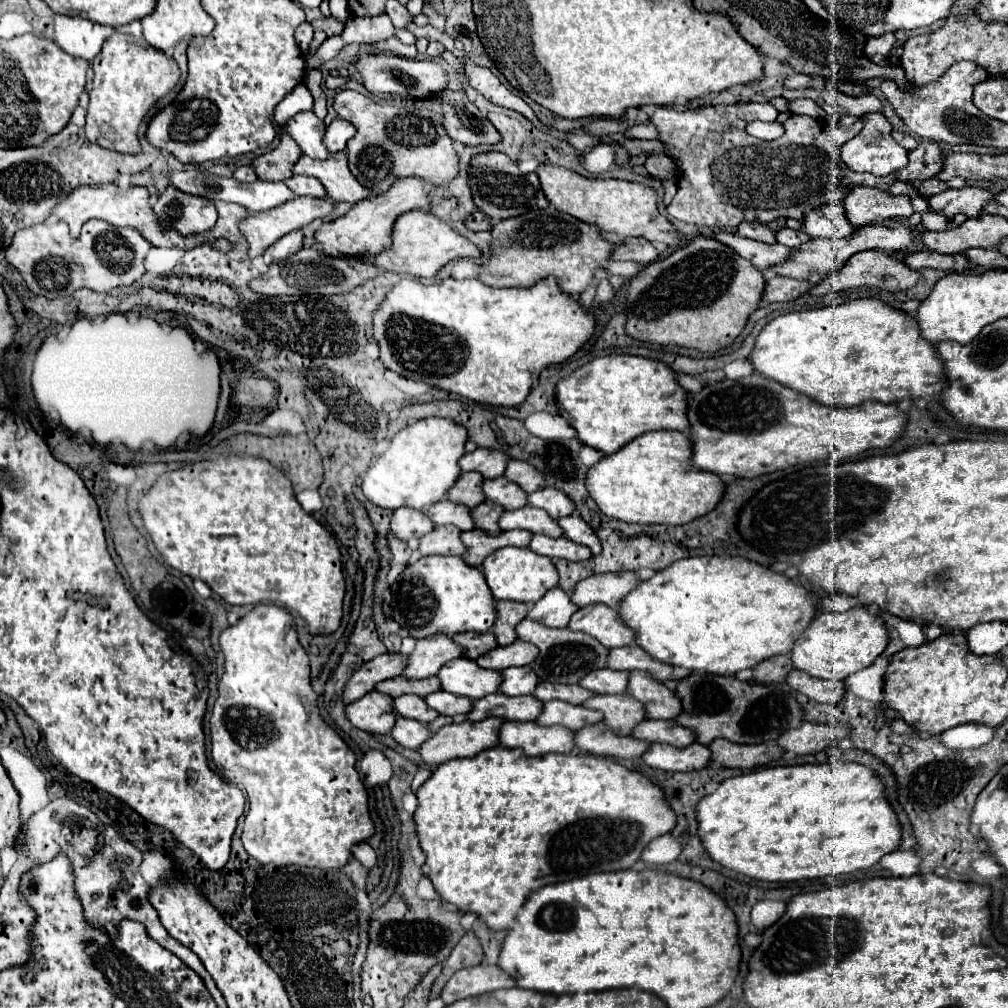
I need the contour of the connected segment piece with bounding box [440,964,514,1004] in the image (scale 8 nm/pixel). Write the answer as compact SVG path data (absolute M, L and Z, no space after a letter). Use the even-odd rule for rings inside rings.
M478 964L474 968L458 970L442 988L440 998L444 1004L452 1004L456 1000L464 1000L470 996L478 996L484 992L500 990L500 988L512 988L514 980L502 972L498 966L486 966Z

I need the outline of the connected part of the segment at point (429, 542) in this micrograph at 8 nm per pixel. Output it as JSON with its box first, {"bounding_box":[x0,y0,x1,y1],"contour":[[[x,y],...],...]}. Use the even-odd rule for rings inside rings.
{"bounding_box":[418,526,466,556],"contour":[[[438,526],[418,542],[418,552],[422,556],[430,554],[456,554],[464,556],[466,548],[460,542],[460,530],[454,526]]]}

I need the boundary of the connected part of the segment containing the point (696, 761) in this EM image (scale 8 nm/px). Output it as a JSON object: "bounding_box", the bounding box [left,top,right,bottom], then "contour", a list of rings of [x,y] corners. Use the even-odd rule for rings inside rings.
{"bounding_box":[640,744,710,772],"contour":[[[650,744],[640,760],[656,770],[664,772],[690,772],[708,766],[710,750],[702,744],[690,744],[686,748],[672,748],[668,744]]]}

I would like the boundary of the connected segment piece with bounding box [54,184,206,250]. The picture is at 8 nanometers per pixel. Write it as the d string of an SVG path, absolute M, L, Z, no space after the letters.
M92 184L92 186L78 186L74 192L70 192L70 196L60 202L56 208L54 208L54 214L64 220L68 226L70 226L70 236L78 236L80 234L80 228L84 222L88 222L90 218L100 218L100 220L106 220L114 226L130 226L130 228L136 228L144 234L144 238L152 244L152 246L178 246L178 248L184 248L184 250L190 250L194 246L202 246L206 242L200 240L200 234L196 236L182 236L180 232L174 232L174 230L162 230L162 226L158 224L158 218L154 216L154 210L150 206L150 192L142 186L130 186L130 188L118 188L114 184Z

